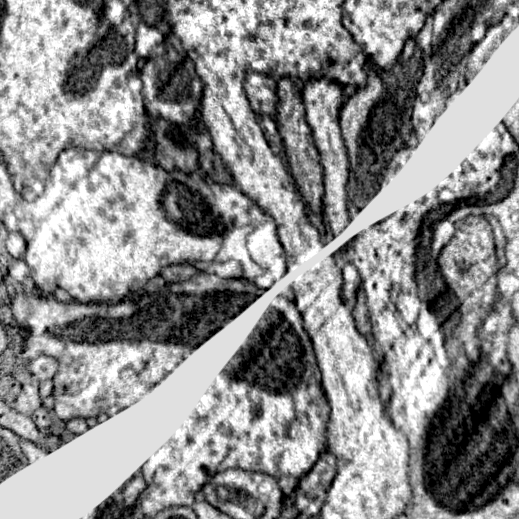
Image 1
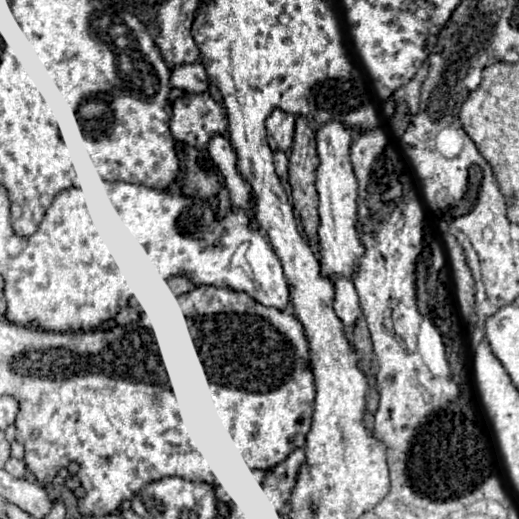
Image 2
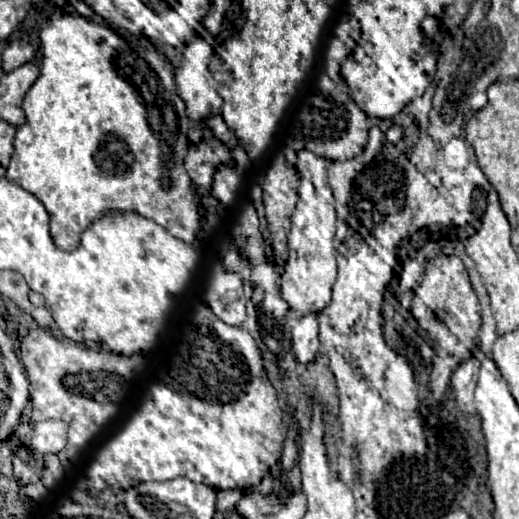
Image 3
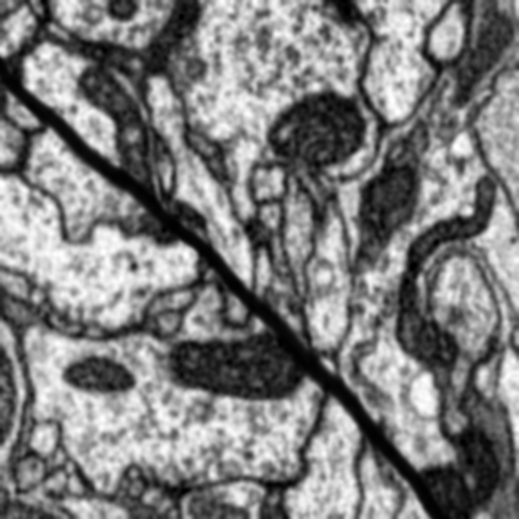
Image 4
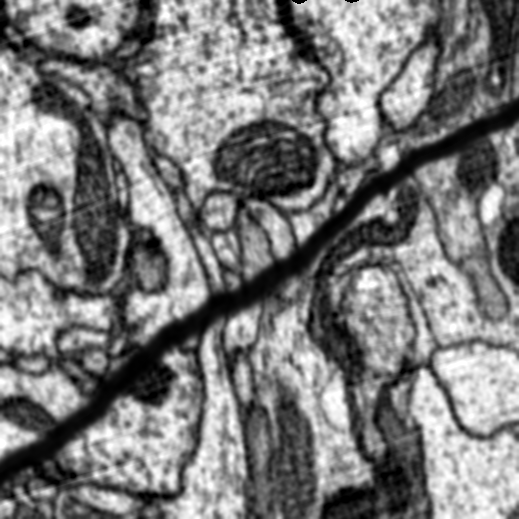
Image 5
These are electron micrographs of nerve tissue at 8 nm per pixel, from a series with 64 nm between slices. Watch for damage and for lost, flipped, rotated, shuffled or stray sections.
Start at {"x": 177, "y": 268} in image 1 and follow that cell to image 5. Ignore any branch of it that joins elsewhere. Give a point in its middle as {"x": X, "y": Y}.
{"x": 78, "y": 339}

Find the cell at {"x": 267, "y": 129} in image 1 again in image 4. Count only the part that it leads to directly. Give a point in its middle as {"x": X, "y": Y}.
{"x": 270, "y": 215}

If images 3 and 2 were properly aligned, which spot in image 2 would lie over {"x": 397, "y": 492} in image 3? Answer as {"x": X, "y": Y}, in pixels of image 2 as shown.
{"x": 434, "y": 459}

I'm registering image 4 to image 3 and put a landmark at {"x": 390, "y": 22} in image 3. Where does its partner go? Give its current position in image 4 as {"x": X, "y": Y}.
{"x": 399, "y": 26}

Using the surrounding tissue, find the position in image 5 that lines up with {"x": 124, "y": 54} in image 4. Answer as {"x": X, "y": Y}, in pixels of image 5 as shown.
{"x": 79, "y": 64}

